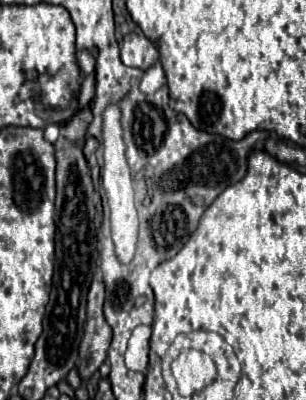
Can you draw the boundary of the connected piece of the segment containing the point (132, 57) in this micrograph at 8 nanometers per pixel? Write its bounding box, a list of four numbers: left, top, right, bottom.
[121,32,159,70]

